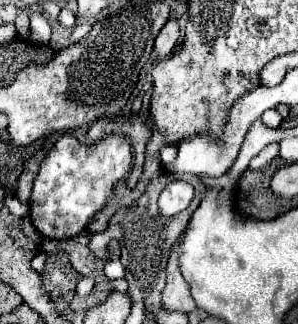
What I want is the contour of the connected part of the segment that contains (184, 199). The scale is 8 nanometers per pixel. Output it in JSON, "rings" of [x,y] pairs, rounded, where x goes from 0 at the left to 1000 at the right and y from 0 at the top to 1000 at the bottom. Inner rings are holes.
{"rings":[[[614,556],[567,562],[534,605],[534,648],[547,667],[587,667],[614,654],[648,617],[648,574]]]}

